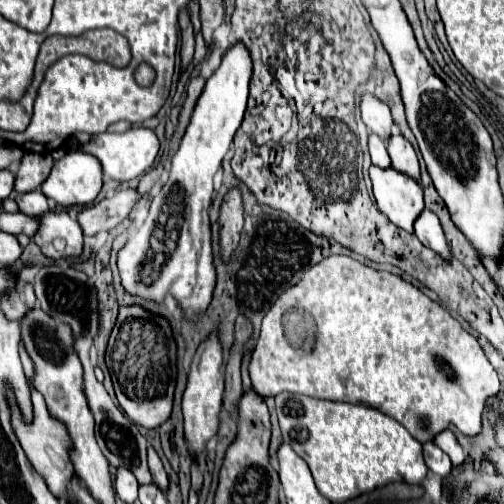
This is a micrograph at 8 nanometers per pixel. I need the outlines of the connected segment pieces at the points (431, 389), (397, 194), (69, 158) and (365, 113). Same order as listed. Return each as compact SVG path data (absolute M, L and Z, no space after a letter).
M331 255L311 267L295 287L289 287L289 291L283 291L279 299L271 305L271 311L263 319L261 335L257 341L257 351L253 351L253 359L249 365L253 389L261 397L275 397L279 393L301 393L317 399L329 399L329 401L347 401L347 403L363 403L373 409L379 409L381 413L387 413L389 417L397 419L419 443L433 441L437 433L447 429L451 423L463 433L463 435L477 435L481 431L481 411L485 407L487 397L493 397L499 393L499 377L489 359L485 357L479 341L469 335L457 319L449 315L437 301L431 301L421 289L413 287L411 283L403 281L399 275L393 275L389 271L375 271L357 259L351 259L347 255Z
M371 165L369 177L379 211L385 213L397 227L413 233L413 223L425 207L421 183L415 183L415 179L395 171L393 167L381 169Z
M69 151L59 159L51 175L41 185L43 193L61 207L89 205L95 201L103 185L103 169L93 155L85 151Z
M363 93L359 99L359 109L361 109L361 121L367 125L367 129L387 141L391 135L391 125L393 125L387 103L379 101L371 93Z

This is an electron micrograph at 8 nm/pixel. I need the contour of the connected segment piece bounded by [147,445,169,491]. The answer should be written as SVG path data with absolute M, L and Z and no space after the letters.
M149 445L147 447L147 461L149 461L149 471L151 471L151 477L153 477L153 481L165 491L167 487L169 487L169 481L167 481L167 473L165 473L165 469L163 469L163 463L161 463L161 459L159 459L159 455L155 453L155 449Z

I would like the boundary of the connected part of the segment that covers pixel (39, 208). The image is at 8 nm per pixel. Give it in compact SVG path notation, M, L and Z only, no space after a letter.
M35 189L35 191L29 191L29 193L17 195L15 201L17 201L21 213L31 215L31 217L39 217L39 215L43 215L43 213L49 211L47 197L41 193L41 189Z

